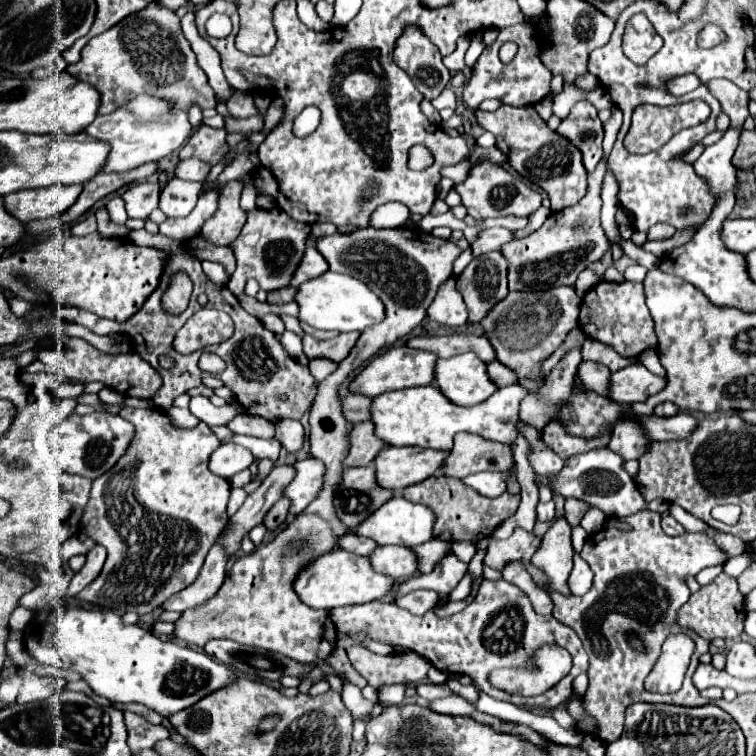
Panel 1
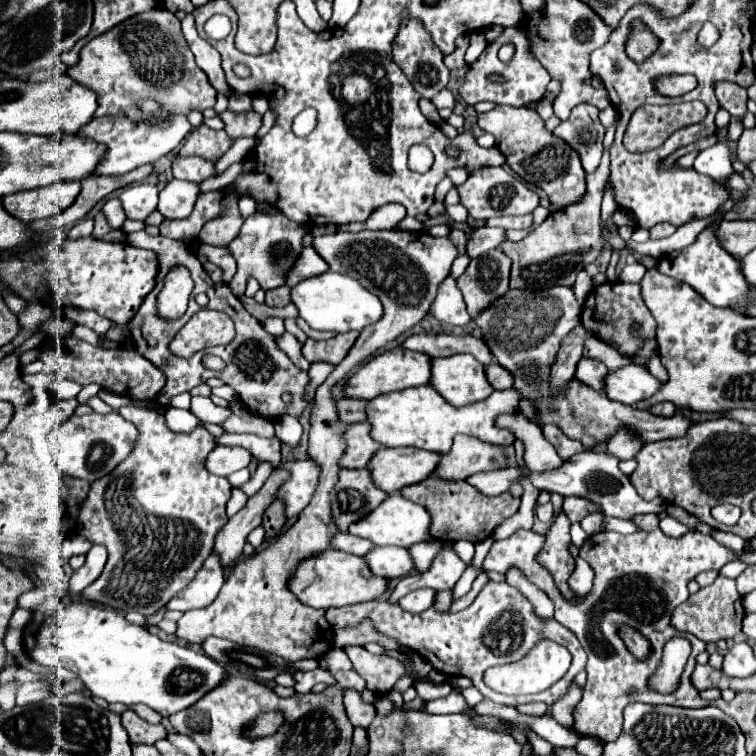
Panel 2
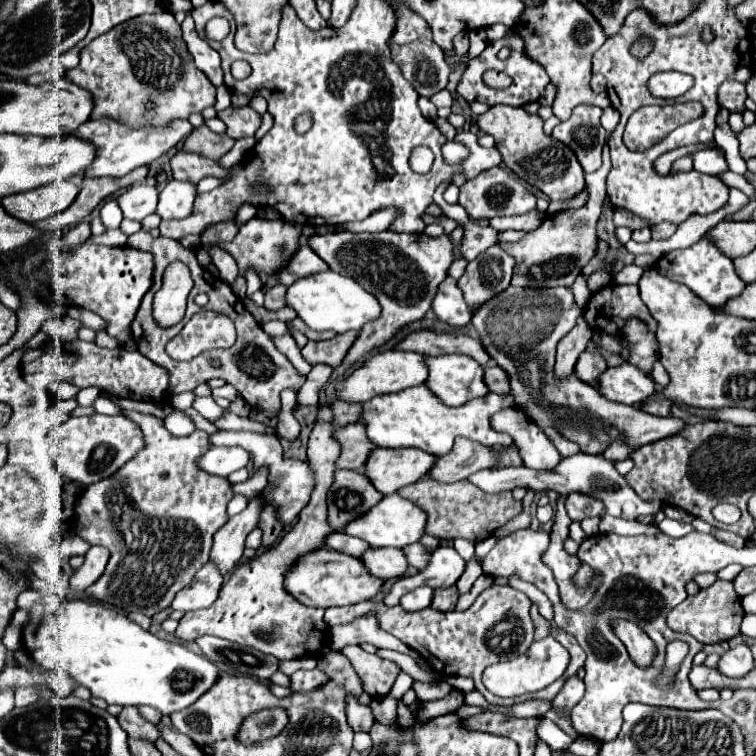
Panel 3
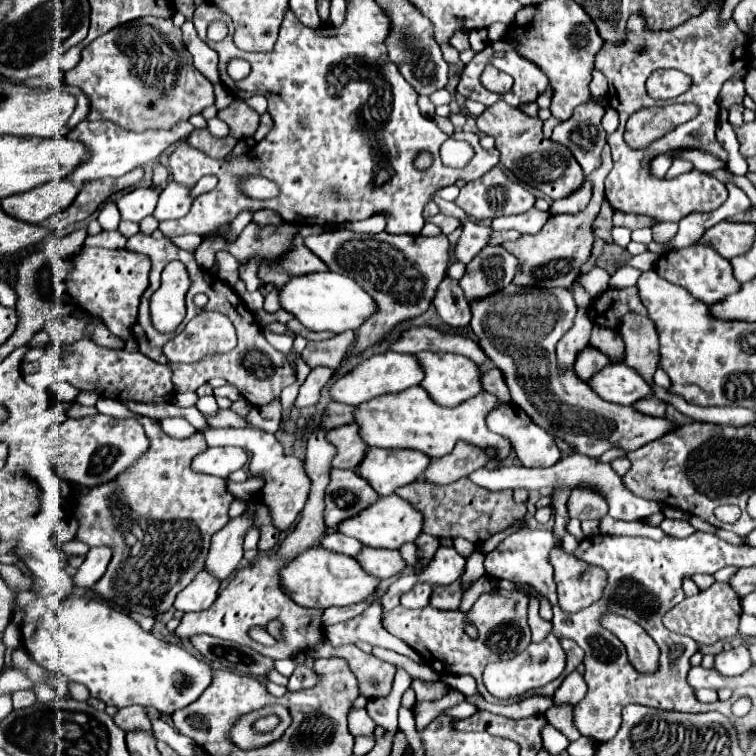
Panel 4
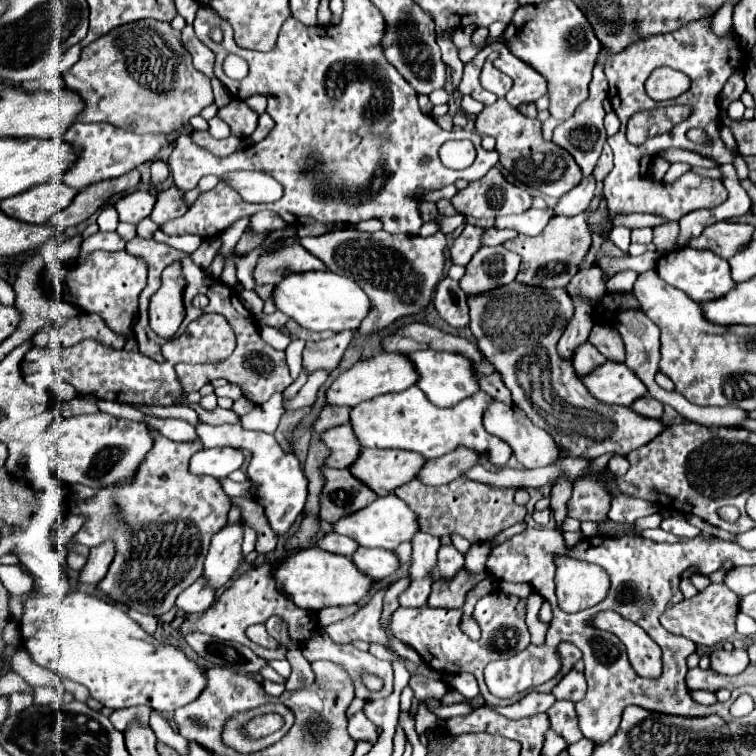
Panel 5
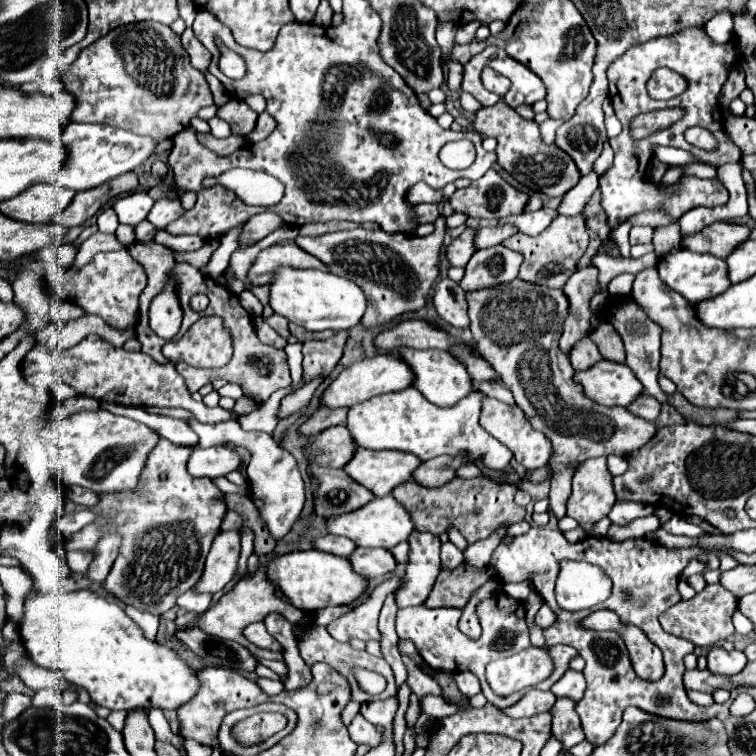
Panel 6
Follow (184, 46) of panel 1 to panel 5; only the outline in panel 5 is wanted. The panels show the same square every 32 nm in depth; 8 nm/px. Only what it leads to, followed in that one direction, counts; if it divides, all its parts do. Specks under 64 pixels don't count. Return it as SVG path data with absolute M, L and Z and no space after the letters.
M158 20L130 22L100 36L82 50L80 60L64 74L64 84L84 100L78 122L110 122L136 134L178 132L192 116L214 102L210 80L192 66L192 58L180 44L180 32Z

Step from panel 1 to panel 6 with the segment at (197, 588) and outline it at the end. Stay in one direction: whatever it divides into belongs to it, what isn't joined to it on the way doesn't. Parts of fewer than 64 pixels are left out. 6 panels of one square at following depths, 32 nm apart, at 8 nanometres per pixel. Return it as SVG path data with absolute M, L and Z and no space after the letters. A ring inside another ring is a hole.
M188 590L188 592L184 592L184 594L178 598L178 606L184 608L184 610L192 610L192 612L202 614L202 612L208 610L208 606L210 606L210 598L212 598L212 596L194 594L192 590ZM200 606L202 606L202 608L200 608Z

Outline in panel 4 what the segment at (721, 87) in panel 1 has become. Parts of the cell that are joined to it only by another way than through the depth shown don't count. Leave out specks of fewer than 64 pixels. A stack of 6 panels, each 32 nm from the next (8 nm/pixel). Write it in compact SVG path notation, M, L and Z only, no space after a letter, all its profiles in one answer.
M730 78L724 82L722 90L720 90L720 106L722 108L730 108L736 102L742 102L744 96L744 82L742 78Z

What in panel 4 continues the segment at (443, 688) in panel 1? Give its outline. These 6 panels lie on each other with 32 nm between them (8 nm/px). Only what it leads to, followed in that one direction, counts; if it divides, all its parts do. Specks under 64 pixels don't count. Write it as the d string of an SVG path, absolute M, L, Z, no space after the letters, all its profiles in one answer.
M412 680L410 688L416 692L416 700L440 700L450 688L442 680L438 682L422 682L422 680Z

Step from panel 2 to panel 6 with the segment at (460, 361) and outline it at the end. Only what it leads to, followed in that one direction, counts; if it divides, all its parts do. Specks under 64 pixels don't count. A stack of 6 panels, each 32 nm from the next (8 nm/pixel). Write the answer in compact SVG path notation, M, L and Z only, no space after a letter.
M394 348L386 352L388 356L394 356L402 362L406 362L414 374L412 386L418 388L424 398L428 398L432 404L438 406L452 406L458 400L462 400L464 396L468 396L470 392L476 390L476 386L468 380L468 372L464 368L464 364L460 364L450 352L446 350L416 350L416 348Z

